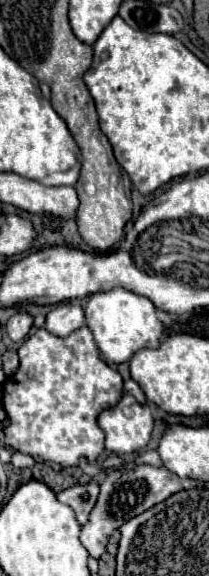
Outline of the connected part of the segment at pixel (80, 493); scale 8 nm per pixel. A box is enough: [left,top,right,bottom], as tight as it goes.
[56,482,98,524]

